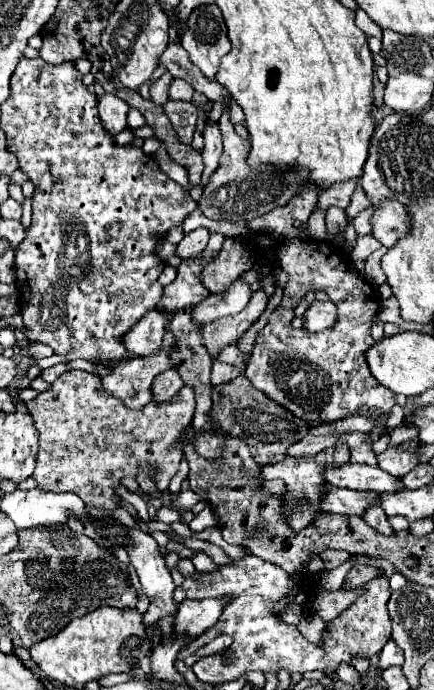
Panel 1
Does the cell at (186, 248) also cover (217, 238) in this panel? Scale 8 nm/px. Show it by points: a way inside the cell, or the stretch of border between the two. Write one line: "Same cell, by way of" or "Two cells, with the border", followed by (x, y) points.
Two cells, with the border (197, 257), (197, 255), (199, 255), (207, 247), (210, 239), (210, 232)

